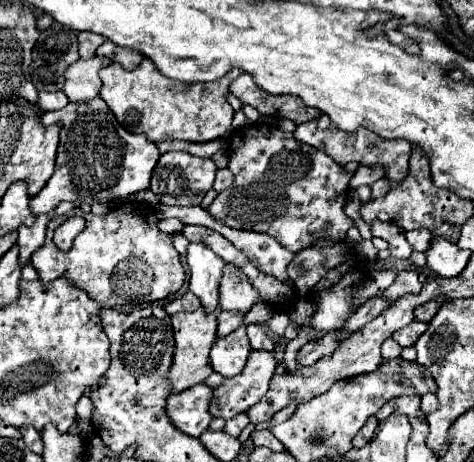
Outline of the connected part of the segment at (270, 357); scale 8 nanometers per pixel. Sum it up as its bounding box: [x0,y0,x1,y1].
[209,352,277,420]

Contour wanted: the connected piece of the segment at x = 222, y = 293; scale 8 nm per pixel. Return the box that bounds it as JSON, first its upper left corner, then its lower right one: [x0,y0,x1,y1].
[219,264,259,314]

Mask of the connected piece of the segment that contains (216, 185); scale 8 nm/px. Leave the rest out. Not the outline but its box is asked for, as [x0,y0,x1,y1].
[213,168,233,192]

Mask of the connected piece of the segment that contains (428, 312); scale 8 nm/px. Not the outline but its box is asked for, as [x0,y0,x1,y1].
[415,300,443,322]

